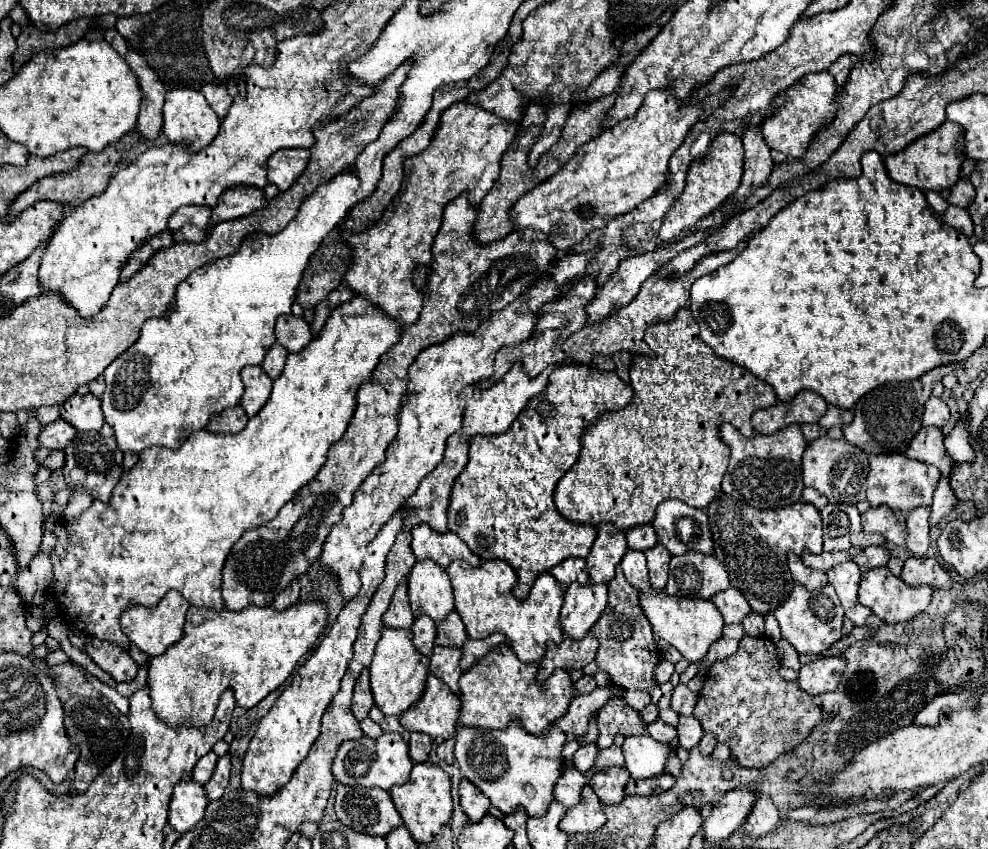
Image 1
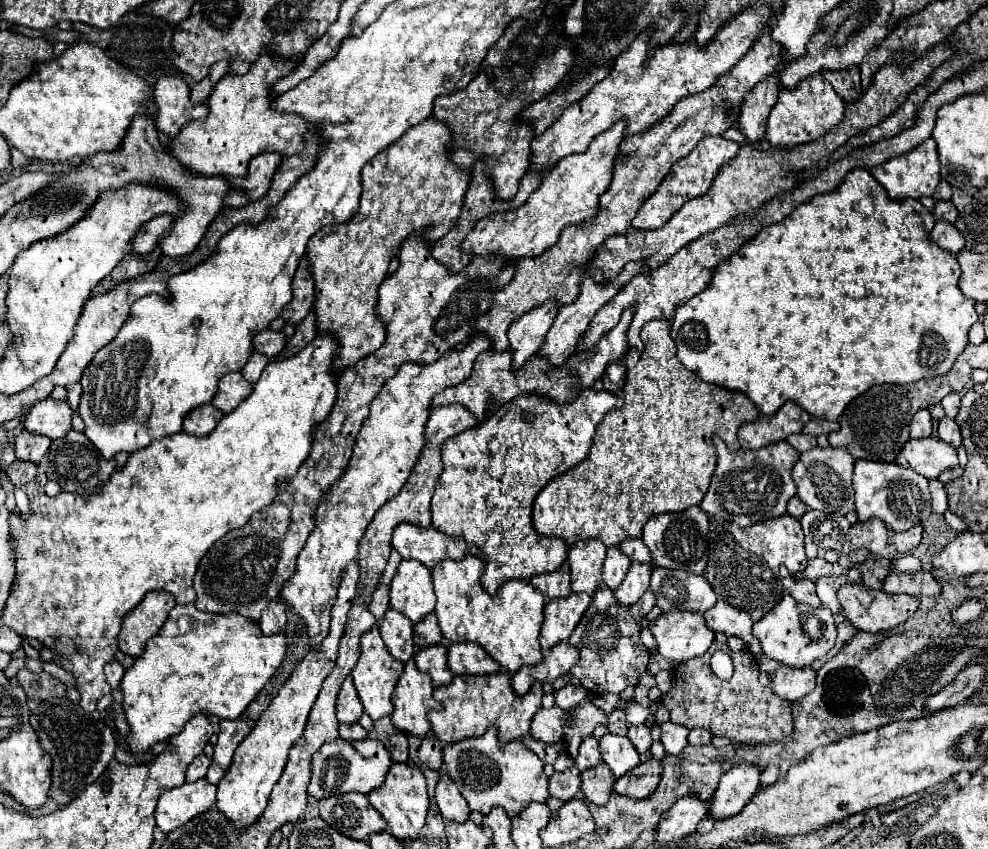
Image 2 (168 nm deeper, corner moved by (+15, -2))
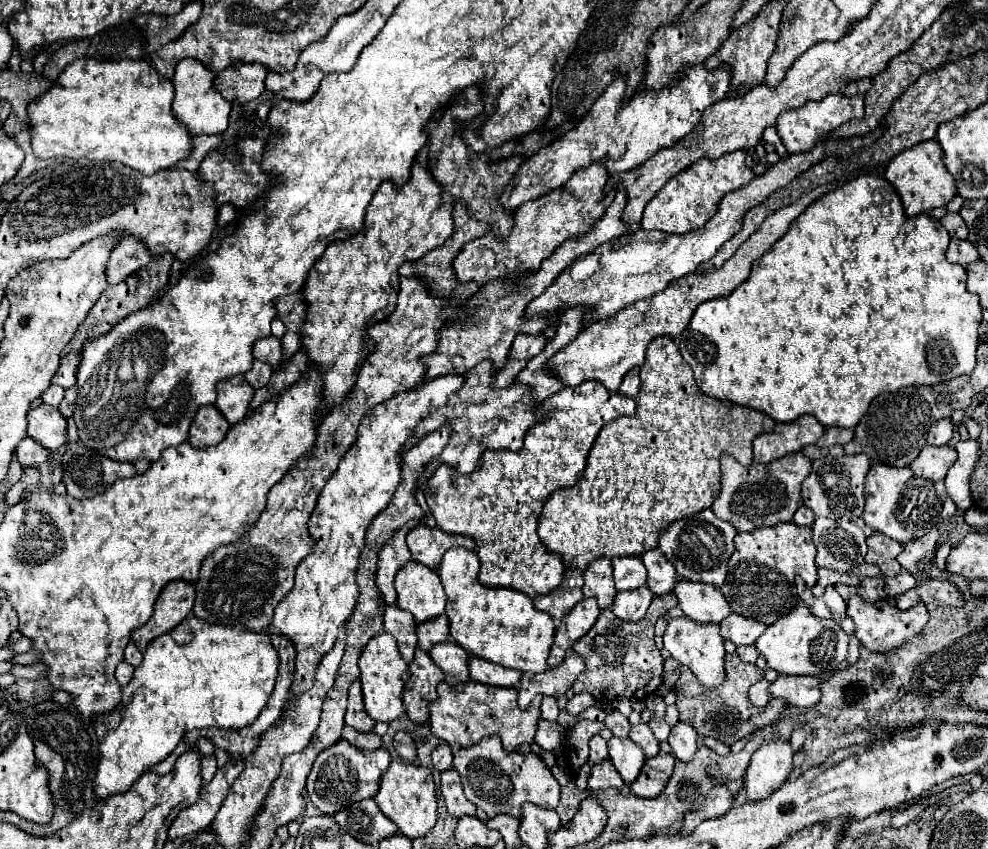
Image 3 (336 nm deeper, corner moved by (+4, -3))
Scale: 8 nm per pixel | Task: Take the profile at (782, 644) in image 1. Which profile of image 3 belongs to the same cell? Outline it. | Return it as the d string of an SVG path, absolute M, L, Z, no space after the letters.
M730 613L720 623L720 635L724 639L730 639L734 645L754 645L756 639L766 631L764 623L756 623L754 619L740 617L736 613Z

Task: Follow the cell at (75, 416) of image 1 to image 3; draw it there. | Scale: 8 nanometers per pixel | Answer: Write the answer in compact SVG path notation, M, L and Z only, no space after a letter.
M42 403L28 413L28 435L50 451L56 451L66 443L66 429L68 421L60 415L58 407Z

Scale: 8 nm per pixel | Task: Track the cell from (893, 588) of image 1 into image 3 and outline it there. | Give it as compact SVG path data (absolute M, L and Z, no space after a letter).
M854 595L848 599L848 611L846 613L856 623L854 635L870 651L890 651L890 649L900 647L904 641L908 641L910 637L920 633L928 621L928 609L924 603L918 603L918 605L910 607L908 611L900 611L890 599L882 599L880 603L868 603L866 599L860 599L860 595Z

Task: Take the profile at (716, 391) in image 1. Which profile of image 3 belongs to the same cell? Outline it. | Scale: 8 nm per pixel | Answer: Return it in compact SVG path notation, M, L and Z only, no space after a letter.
M666 335L662 337L656 337L650 345L648 345L648 351L646 351L646 361L644 365L640 367L640 393L638 393L638 411L636 415L632 417L618 417L614 423L608 423L596 437L594 441L594 447L588 455L588 465L584 469L584 475L580 477L580 481L572 487L564 487L564 489L558 489L554 491L540 517L538 517L538 535L540 535L540 541L546 545L546 549L562 555L564 559L564 565L566 567L576 567L580 571L584 571L594 559L598 557L624 557L624 555L642 555L646 553L648 549L654 549L658 545L658 533L660 529L664 529L666 525L670 525L672 521L678 521L678 519L684 519L684 517L690 517L702 509L708 509L712 505L712 501L718 497L720 493L720 455L722 453L730 453L732 457L736 457L738 461L742 461L742 465L750 465L752 463L752 441L756 435L760 433L766 433L766 431L772 431L774 427L774 419L770 419L770 415L766 415L764 411L758 411L758 409L752 409L752 407L744 407L744 405L736 405L732 401L722 401L722 399L714 399L710 395L704 395L700 391L700 387L696 387L696 381L692 377L692 369L688 367L688 363L682 359L674 339L668 339Z

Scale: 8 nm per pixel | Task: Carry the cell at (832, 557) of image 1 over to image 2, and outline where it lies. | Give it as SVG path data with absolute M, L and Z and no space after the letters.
M813 558L813 560L809 560L807 568L805 568L801 574L797 574L797 578L817 580L817 578L821 578L821 576L845 574L845 572L847 572L847 570L845 570L845 568L839 568L837 564L829 564L829 562L825 562L825 560L821 560L821 558Z

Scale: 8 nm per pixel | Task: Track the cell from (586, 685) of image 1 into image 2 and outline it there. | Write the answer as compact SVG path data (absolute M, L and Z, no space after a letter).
M567 684L563 686L559 692L555 692L555 704L561 710L571 710L575 706L579 706L581 702L585 702L589 696L589 692L583 686L577 684Z

